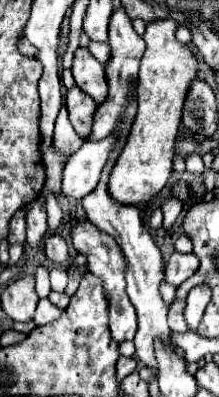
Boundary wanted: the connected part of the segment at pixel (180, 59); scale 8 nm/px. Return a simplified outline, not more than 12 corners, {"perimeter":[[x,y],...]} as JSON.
{"perimeter":[[172,20],[146,24],[138,114],[108,180],[136,206],[172,174],[198,60]]}

